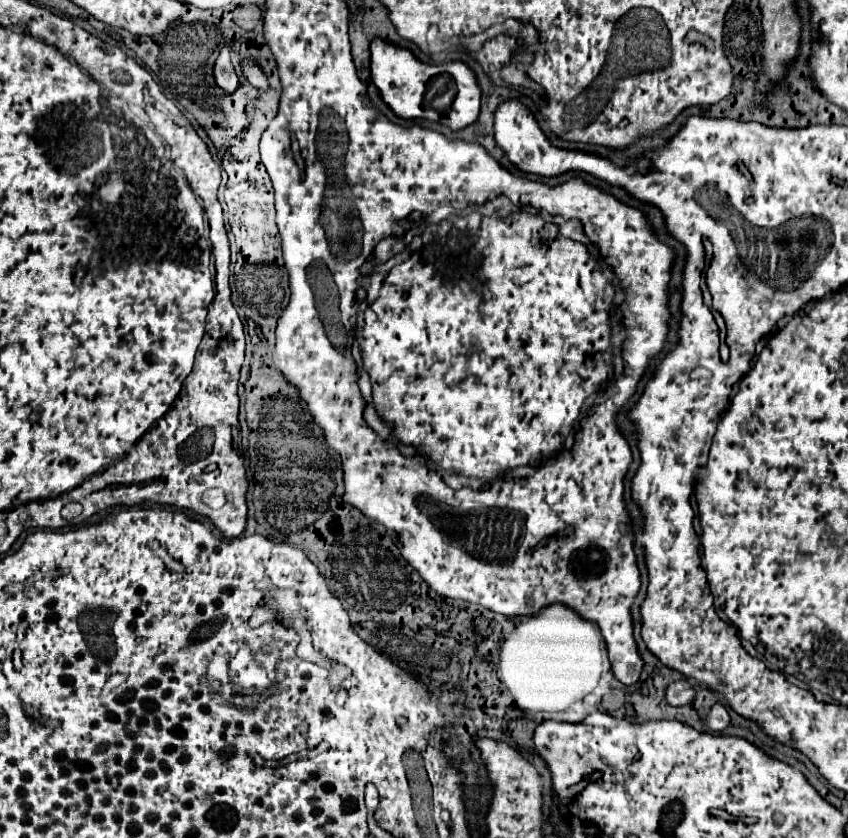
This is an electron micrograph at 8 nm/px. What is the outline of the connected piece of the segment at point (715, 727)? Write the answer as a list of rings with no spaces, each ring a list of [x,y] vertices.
[[[717,702],[713,708],[711,708],[711,712],[707,714],[707,718],[703,718],[703,722],[709,726],[709,730],[711,732],[721,732],[727,724],[729,724],[729,714],[727,714],[727,710],[725,710],[725,706],[721,704],[721,702]]]

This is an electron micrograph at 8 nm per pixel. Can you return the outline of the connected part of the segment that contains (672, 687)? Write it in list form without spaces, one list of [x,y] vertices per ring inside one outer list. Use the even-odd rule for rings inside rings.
[[[679,680],[679,682],[673,682],[665,688],[665,700],[671,704],[671,706],[685,706],[685,704],[691,704],[693,702],[693,696],[695,692],[691,690],[691,686],[685,682],[685,680]]]

